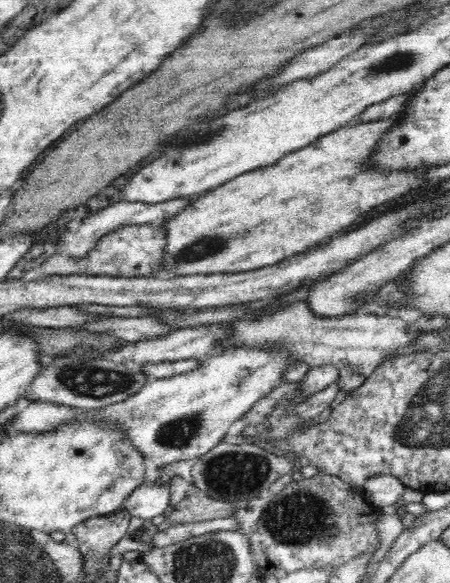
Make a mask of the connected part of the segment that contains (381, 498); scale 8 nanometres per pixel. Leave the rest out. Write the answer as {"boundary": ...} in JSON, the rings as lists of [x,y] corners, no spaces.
{"boundary":[[[382,474],[371,477],[360,489],[367,503],[376,509],[394,505],[403,497],[406,486],[396,476]]]}

